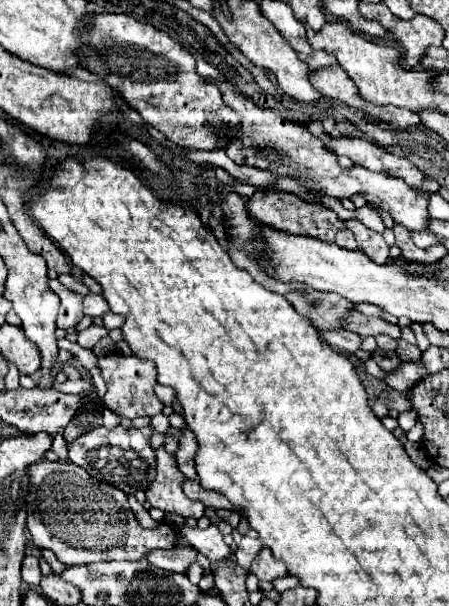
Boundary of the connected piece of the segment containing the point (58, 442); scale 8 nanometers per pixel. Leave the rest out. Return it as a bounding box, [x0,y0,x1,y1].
[51,429,68,460]

